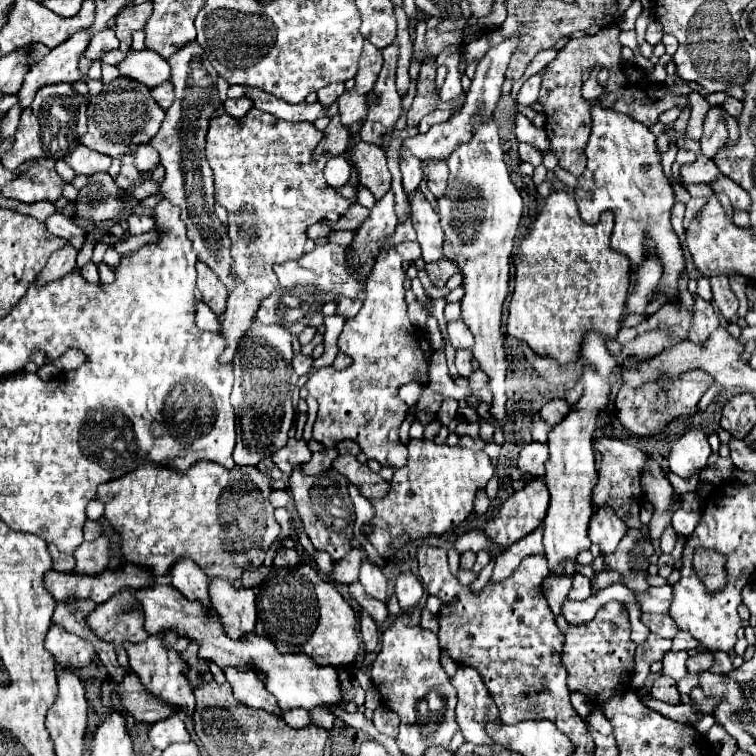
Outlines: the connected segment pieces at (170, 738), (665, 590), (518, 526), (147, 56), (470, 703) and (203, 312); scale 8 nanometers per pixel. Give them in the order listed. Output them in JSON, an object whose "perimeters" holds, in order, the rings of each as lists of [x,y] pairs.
{"perimeters":[[[[173,713],[171,717],[157,721],[149,727],[147,731],[149,735],[149,743],[153,749],[163,751],[165,747],[169,747],[171,743],[179,743],[179,741],[191,741],[191,735],[185,727],[185,721],[179,719],[177,713]]],[[[669,585],[649,587],[643,593],[635,593],[635,601],[641,613],[669,613],[673,591]]],[[[533,479],[501,505],[497,517],[485,525],[483,533],[495,545],[507,549],[543,523],[547,507],[549,489],[545,489],[543,479]]],[[[131,51],[121,63],[117,63],[117,69],[123,77],[129,77],[133,81],[141,81],[147,87],[161,85],[171,77],[171,69],[165,59],[161,59],[153,51]]],[[[461,665],[457,673],[451,677],[451,683],[457,691],[457,723],[465,741],[483,745],[491,743],[485,733],[485,723],[499,721],[497,705],[493,703],[491,695],[487,693],[479,673]]],[[[199,301],[195,307],[197,307],[197,313],[199,313],[199,323],[197,323],[199,329],[205,329],[205,331],[217,331],[217,329],[221,327],[219,319],[215,317],[215,313],[213,313],[203,301]]]]}

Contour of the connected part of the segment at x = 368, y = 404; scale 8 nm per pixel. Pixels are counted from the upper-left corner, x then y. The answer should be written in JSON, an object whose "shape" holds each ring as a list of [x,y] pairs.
{"shape":[[[403,241],[401,245],[391,245],[387,251],[381,249],[377,261],[371,269],[367,279],[365,303],[355,319],[347,321],[343,333],[339,335],[339,351],[353,359],[353,365],[345,371],[333,373],[333,369],[319,369],[307,381],[307,391],[319,403],[319,413],[313,425],[313,441],[319,441],[323,447],[335,447],[343,439],[353,439],[359,443],[361,451],[367,459],[375,459],[381,467],[403,467],[407,463],[407,447],[399,441],[399,427],[407,415],[407,405],[399,399],[397,391],[401,385],[419,381],[427,385],[427,367],[433,355],[433,347],[421,329],[415,329],[407,317],[407,303],[405,303],[405,271],[403,261],[417,261],[421,257],[421,249],[417,241]]]}

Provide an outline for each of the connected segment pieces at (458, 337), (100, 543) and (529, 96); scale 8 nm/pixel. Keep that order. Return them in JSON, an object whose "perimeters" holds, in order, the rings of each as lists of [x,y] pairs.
{"perimeters":[[[[451,321],[447,325],[447,337],[455,349],[471,349],[473,347],[473,335],[469,333],[469,329],[463,321]]],[[[99,537],[91,543],[83,543],[75,551],[75,569],[73,573],[101,573],[101,569],[107,569],[109,563],[109,541],[107,537]]],[[[545,69],[541,70],[536,75],[530,77],[521,87],[517,101],[519,104],[529,106],[538,100],[539,90],[541,87],[541,79]]]]}

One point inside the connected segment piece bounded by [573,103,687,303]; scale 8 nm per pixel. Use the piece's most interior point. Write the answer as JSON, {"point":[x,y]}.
{"point":[619,149]}

